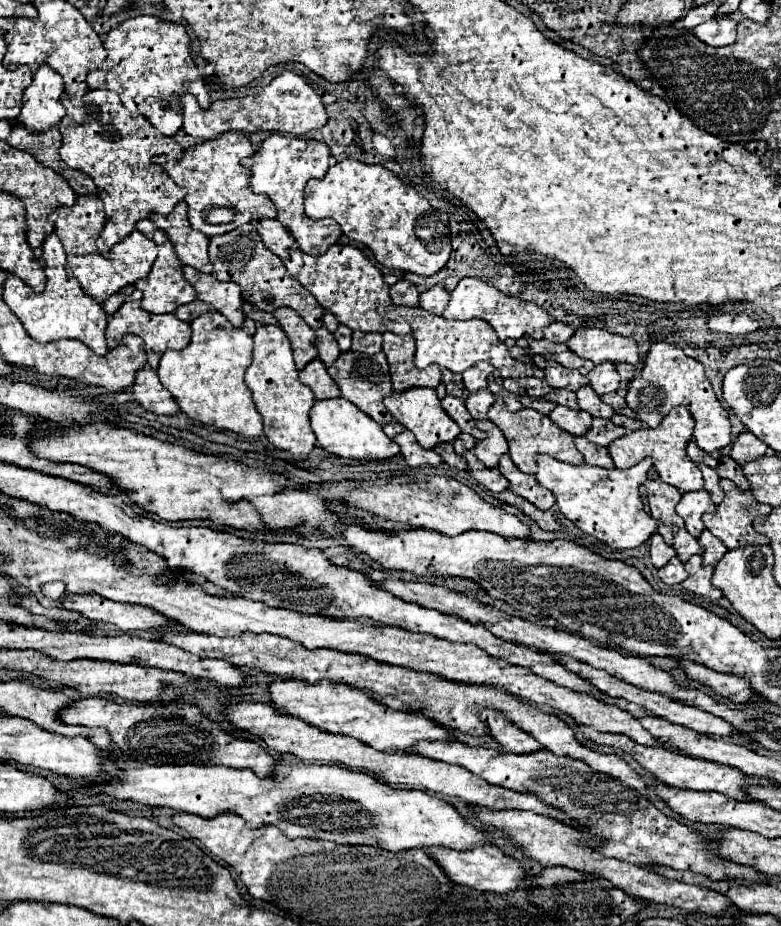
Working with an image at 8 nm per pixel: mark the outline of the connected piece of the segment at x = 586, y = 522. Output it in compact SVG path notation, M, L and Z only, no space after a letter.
M538 455L536 479L542 487L550 489L556 497L558 511L566 515L578 529L600 539L612 549L634 549L646 543L654 533L658 523L644 511L640 499L640 485L648 479L652 461L644 459L630 469L600 469L592 465L568 465L550 455Z

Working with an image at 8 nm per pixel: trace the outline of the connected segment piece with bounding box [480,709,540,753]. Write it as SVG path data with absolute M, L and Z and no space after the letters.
M484 709L480 713L480 719L488 725L488 735L496 739L506 753L534 753L540 747L540 743L532 735L510 723L498 711Z

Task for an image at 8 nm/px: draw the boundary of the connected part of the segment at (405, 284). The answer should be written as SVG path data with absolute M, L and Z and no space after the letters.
M400 279L396 285L390 287L390 297L394 305L406 305L406 307L416 307L418 305L418 287L412 285L410 281Z

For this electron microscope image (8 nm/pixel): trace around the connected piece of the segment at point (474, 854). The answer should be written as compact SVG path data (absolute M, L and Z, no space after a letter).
M476 845L468 851L456 851L456 849L426 849L426 853L442 867L442 871L450 877L452 883L468 885L478 891L494 891L494 893L510 893L518 887L518 883L524 879L522 867L518 867L518 861L504 855L494 845Z

